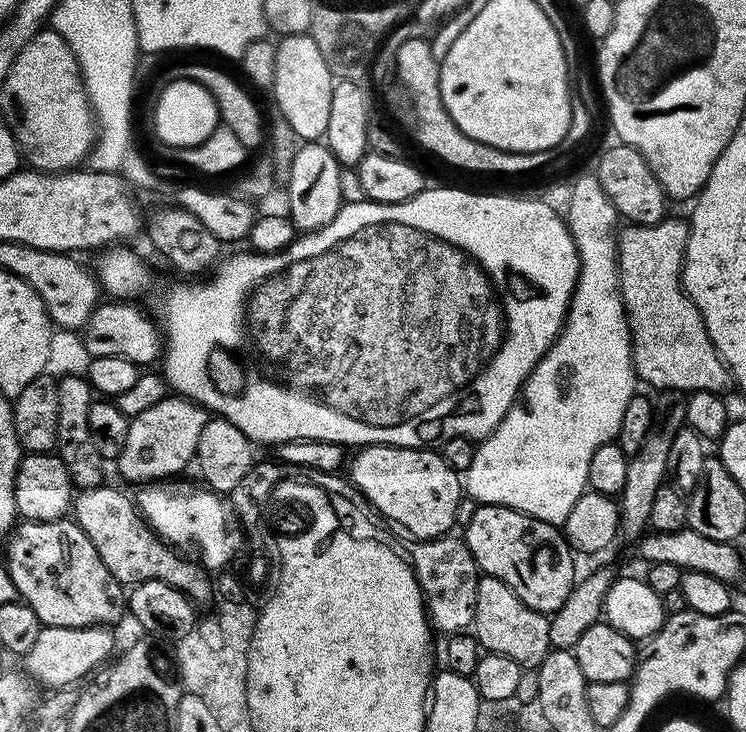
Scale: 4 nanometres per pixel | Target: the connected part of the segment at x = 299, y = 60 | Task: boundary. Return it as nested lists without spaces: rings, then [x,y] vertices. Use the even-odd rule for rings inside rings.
[[[285,36],[276,44],[274,78],[270,85],[272,96],[276,99],[275,111],[290,122],[290,130],[294,130],[301,141],[324,140],[326,126],[330,122],[333,83],[330,66],[326,66],[326,58],[322,58],[322,50],[318,50],[318,42],[314,42],[312,36]]]

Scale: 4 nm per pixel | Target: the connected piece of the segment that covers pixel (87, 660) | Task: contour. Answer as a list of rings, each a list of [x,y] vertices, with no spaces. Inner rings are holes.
[[[104,626],[94,628],[41,627],[38,642],[34,642],[34,646],[28,651],[26,657],[27,675],[37,685],[45,684],[48,690],[64,690],[72,686],[75,680],[83,681],[89,673],[99,669],[113,655],[112,636],[108,632],[111,631]]]

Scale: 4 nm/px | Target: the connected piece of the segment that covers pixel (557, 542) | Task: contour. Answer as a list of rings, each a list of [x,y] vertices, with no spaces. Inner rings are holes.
[[[481,504],[474,510],[474,518],[463,525],[462,538],[483,575],[506,582],[526,606],[539,612],[551,614],[559,610],[577,583],[574,553],[564,541],[563,531],[525,512]]]

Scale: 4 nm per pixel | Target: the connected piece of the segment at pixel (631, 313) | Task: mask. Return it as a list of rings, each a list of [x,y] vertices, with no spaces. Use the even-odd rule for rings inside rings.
[[[665,218],[657,224],[638,224],[625,229],[618,236],[620,297],[628,315],[632,367],[637,377],[672,394],[723,393],[723,388],[730,384],[728,365],[717,354],[698,306],[694,306],[682,287],[688,224]]]

